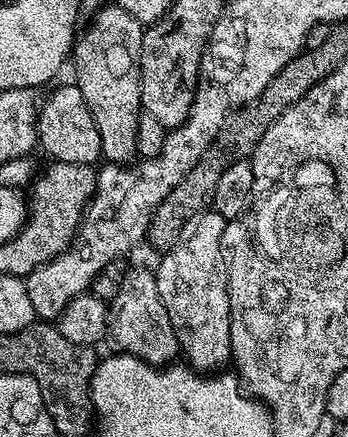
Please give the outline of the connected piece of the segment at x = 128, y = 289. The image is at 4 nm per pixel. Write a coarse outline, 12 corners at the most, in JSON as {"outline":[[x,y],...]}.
{"outline":[[125,271],[108,304],[117,353],[167,366],[180,343],[155,271]]}

